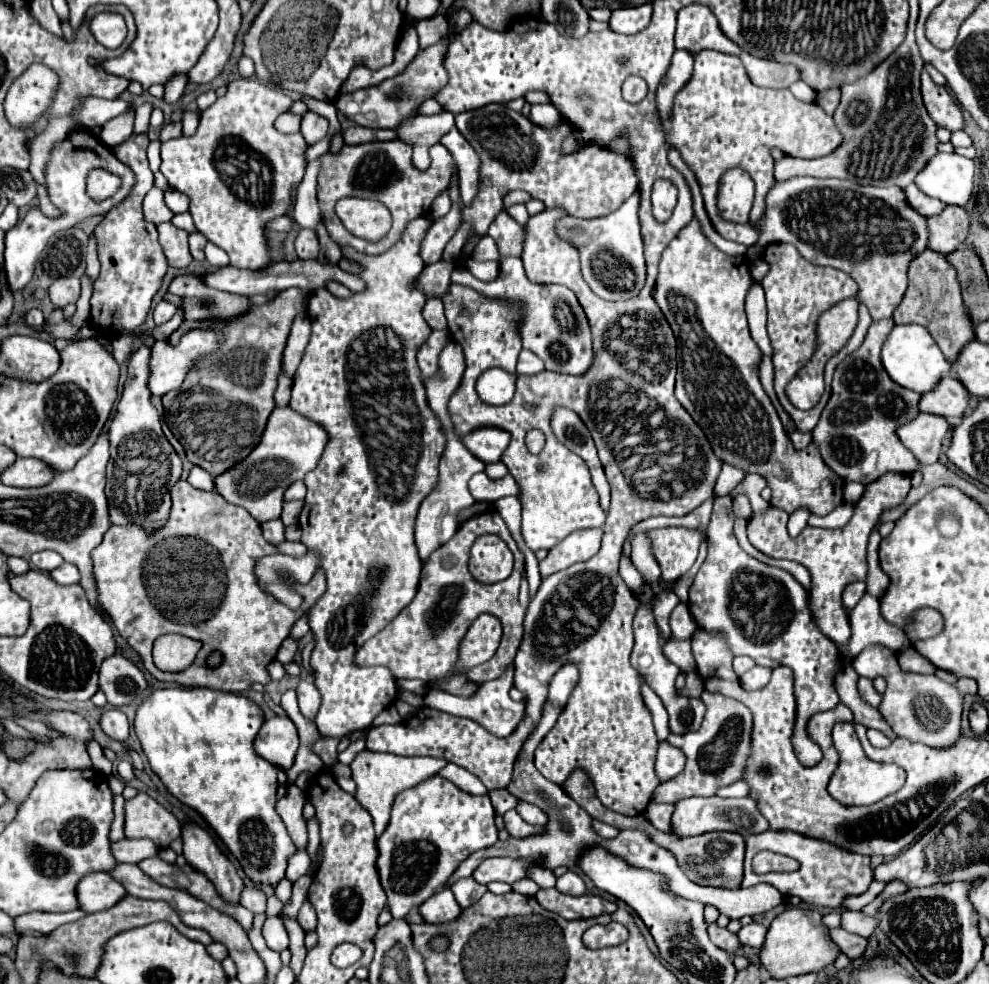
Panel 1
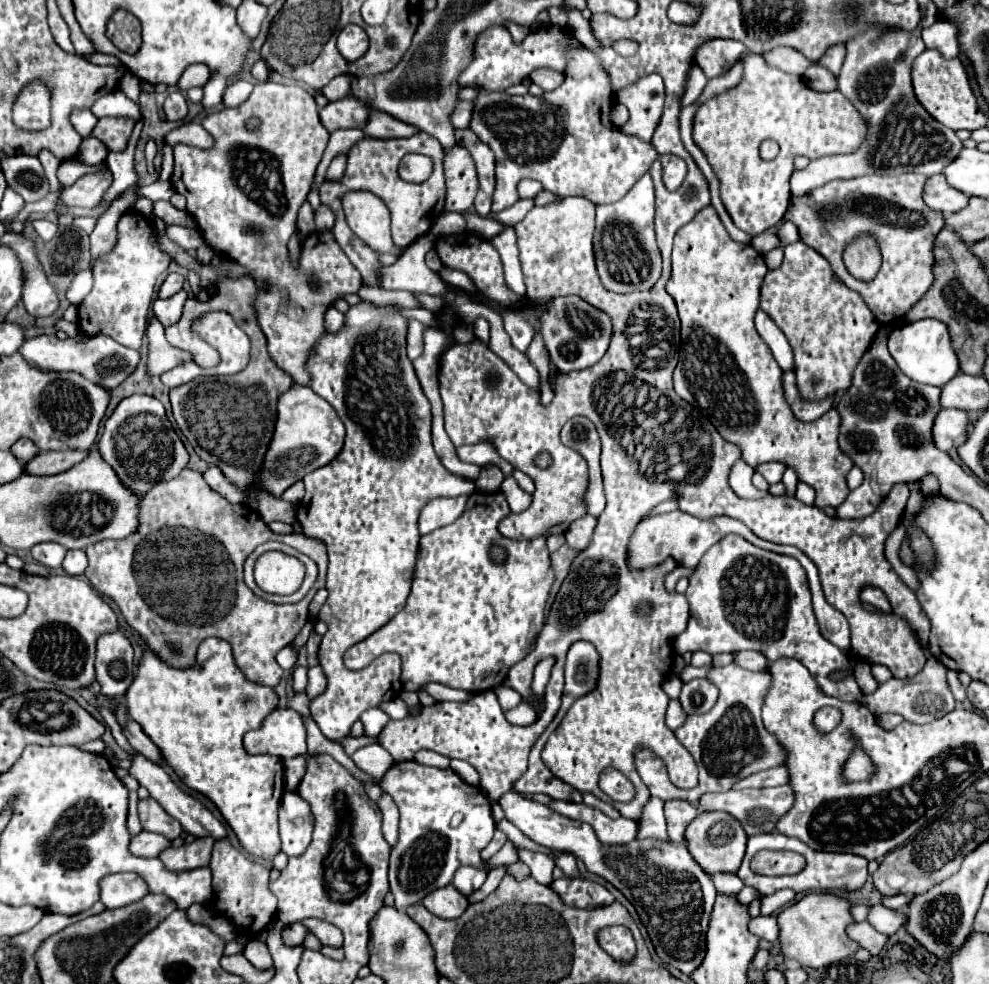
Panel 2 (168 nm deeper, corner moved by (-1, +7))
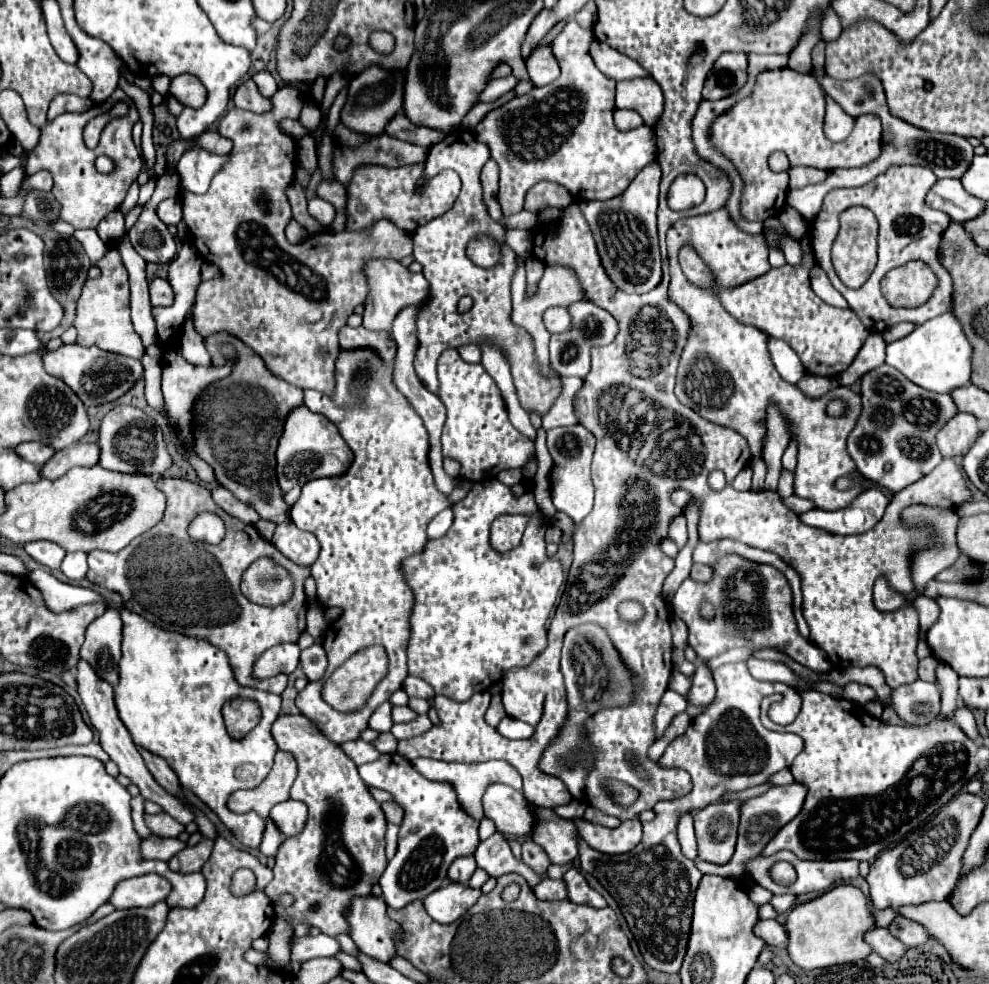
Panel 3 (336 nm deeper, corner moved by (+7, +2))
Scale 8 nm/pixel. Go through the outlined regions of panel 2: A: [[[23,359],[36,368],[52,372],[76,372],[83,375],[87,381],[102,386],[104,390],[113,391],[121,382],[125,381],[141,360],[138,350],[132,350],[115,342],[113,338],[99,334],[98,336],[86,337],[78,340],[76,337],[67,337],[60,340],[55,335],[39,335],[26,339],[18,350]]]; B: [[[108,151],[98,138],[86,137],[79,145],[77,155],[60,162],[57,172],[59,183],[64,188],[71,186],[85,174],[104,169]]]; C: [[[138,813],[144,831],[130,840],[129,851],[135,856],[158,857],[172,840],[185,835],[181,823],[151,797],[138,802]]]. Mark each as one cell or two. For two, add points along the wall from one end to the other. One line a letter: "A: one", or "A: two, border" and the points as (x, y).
A: one
B: two, border (73, 157), (86, 164), (103, 163)
C: two, border (144, 831), (160, 833), (170, 841)

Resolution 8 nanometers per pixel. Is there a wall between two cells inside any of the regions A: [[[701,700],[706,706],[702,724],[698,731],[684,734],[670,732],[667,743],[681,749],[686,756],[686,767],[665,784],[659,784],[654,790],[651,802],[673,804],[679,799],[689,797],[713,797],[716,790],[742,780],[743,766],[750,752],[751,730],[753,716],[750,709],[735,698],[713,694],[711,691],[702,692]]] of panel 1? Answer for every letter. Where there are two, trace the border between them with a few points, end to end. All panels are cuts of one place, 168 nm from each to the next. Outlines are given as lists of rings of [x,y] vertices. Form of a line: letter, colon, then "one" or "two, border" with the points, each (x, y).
A: one

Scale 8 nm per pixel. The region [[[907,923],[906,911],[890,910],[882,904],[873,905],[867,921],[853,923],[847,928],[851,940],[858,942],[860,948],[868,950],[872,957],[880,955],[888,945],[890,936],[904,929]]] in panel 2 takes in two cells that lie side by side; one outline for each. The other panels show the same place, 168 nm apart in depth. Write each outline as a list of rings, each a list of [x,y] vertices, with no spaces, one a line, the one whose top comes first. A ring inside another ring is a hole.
[[[879,904],[873,905],[870,909],[867,921],[875,927],[875,930],[890,937],[898,933],[899,929],[904,929],[907,915],[905,910],[890,910],[890,908]]]
[[[869,921],[853,923],[851,927],[847,928],[846,932],[851,940],[858,942],[860,948],[868,950],[872,957],[880,955],[890,941],[889,936],[875,930],[875,927]]]

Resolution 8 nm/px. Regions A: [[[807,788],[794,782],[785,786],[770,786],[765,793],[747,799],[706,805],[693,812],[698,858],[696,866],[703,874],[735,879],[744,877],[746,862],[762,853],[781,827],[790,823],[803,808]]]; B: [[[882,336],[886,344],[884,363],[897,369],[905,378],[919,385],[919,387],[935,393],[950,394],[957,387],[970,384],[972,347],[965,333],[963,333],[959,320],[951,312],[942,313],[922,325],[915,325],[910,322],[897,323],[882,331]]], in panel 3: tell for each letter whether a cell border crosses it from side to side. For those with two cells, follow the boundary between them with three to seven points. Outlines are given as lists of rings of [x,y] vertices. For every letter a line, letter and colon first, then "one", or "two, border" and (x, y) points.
A: two, border (742, 801), (739, 806), (735, 852), (724, 864), (715, 864), (697, 859)
B: two, border (916, 325), (904, 336), (886, 344)

